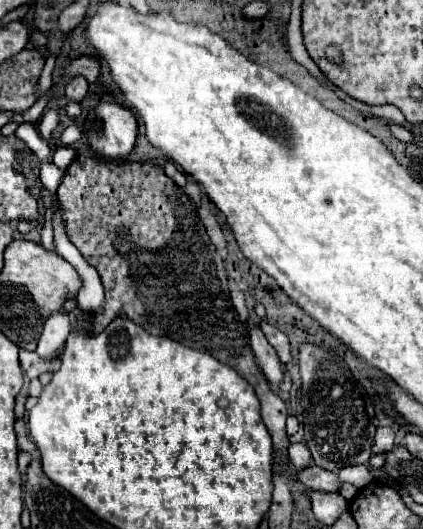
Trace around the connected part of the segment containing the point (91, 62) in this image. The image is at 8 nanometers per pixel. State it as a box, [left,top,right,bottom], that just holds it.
[62,56,100,84]

